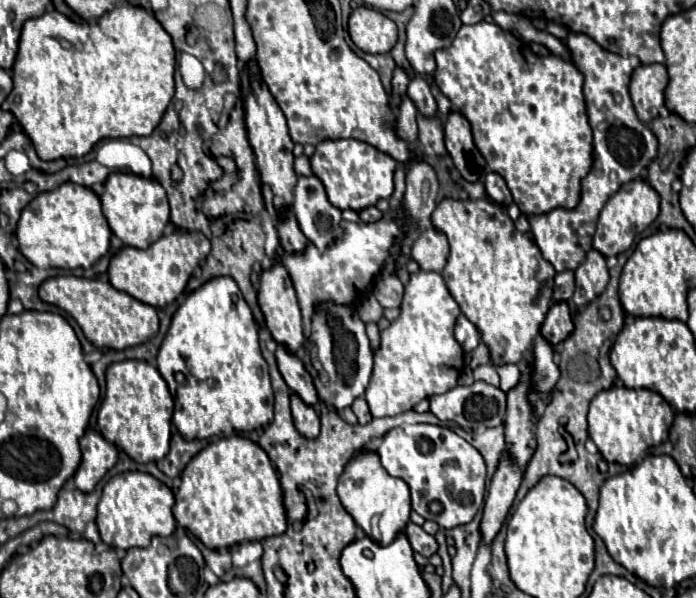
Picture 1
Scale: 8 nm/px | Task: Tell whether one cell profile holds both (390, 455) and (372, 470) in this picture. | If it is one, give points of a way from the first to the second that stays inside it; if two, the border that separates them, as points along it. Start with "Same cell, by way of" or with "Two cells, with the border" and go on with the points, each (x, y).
Two cells, with the border (373, 450), (378, 454), (382, 467), (392, 477), (403, 479), (408, 484), (413, 510)

